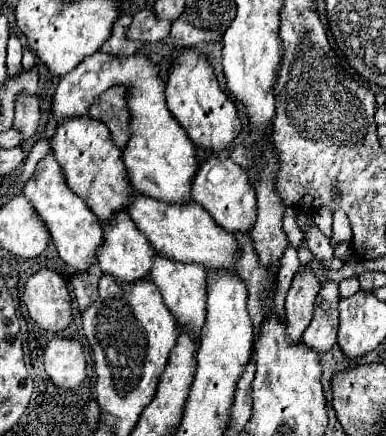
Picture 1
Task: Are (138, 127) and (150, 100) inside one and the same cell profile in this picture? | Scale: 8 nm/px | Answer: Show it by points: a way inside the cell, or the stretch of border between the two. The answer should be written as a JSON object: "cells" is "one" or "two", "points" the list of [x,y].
{"cells":"one","points":[[139,114]]}

